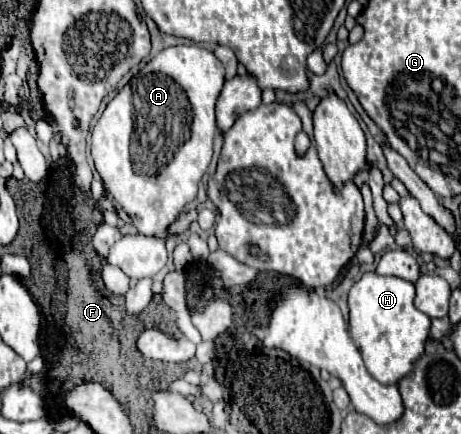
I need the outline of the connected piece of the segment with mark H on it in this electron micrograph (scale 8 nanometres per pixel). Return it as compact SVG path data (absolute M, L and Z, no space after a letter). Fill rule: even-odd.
M374 272L362 274L362 278L348 292L348 308L350 308L350 336L360 350L360 356L366 364L366 370L382 384L396 384L402 376L410 374L414 360L422 356L424 344L430 336L430 318L422 314L414 306L414 284L396 276L380 276Z

